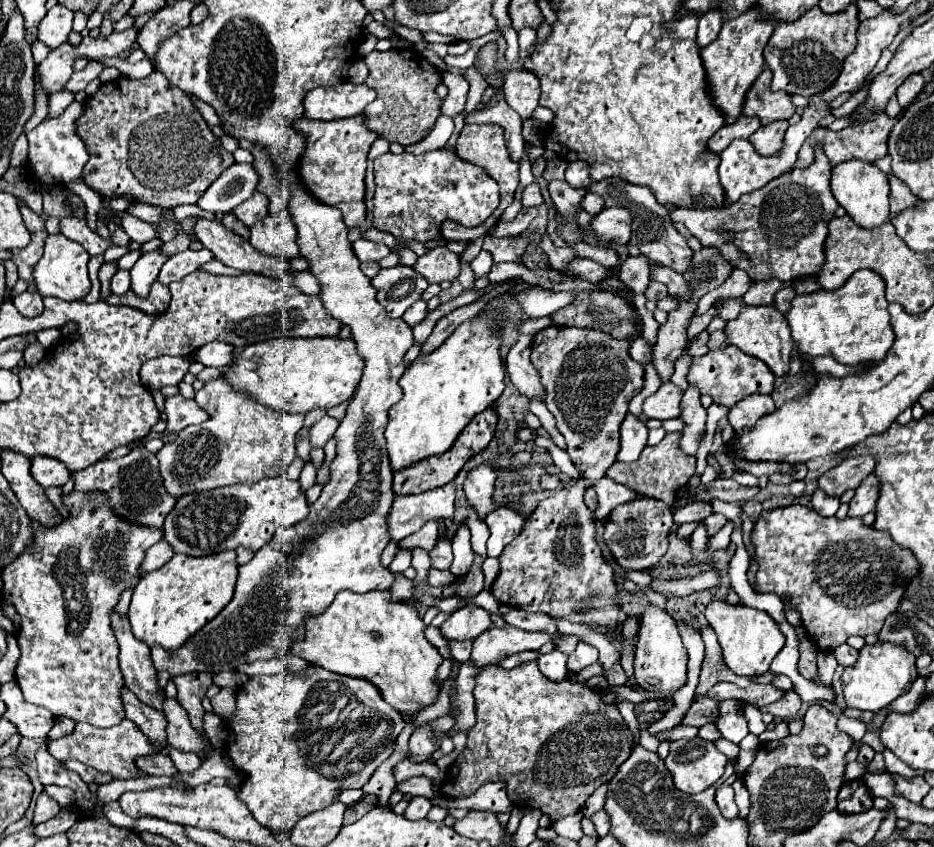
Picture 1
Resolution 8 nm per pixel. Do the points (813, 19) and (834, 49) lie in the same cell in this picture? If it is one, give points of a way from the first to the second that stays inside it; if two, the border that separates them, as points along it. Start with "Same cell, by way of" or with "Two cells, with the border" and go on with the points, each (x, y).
Same cell, by way of (826, 41)

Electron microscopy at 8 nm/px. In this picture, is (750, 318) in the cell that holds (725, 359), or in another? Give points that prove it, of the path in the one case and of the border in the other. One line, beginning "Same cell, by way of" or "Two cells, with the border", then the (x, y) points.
Two cells, with the border (731, 345), (738, 347), (747, 355), (752, 355), (764, 361), (776, 376)

